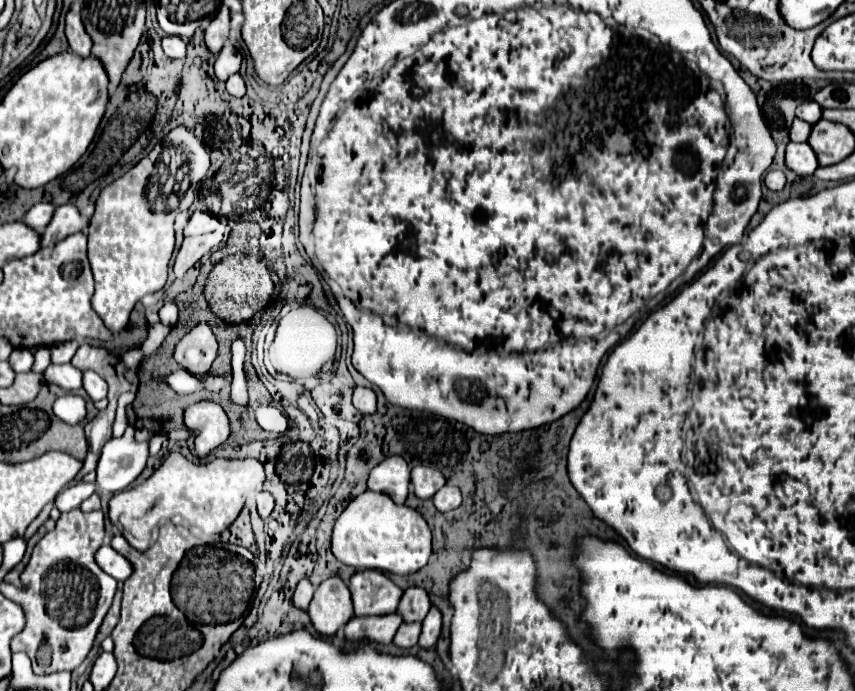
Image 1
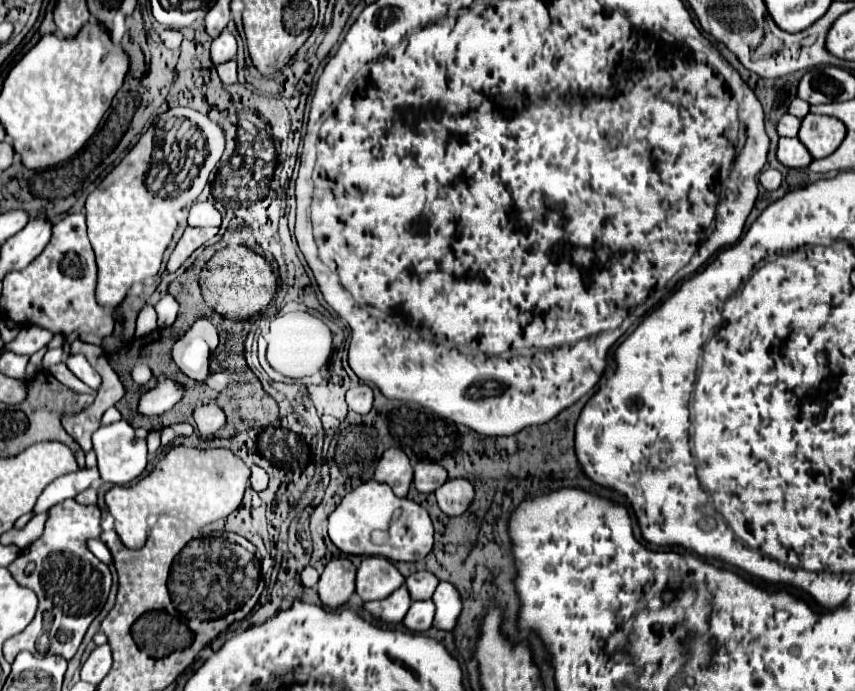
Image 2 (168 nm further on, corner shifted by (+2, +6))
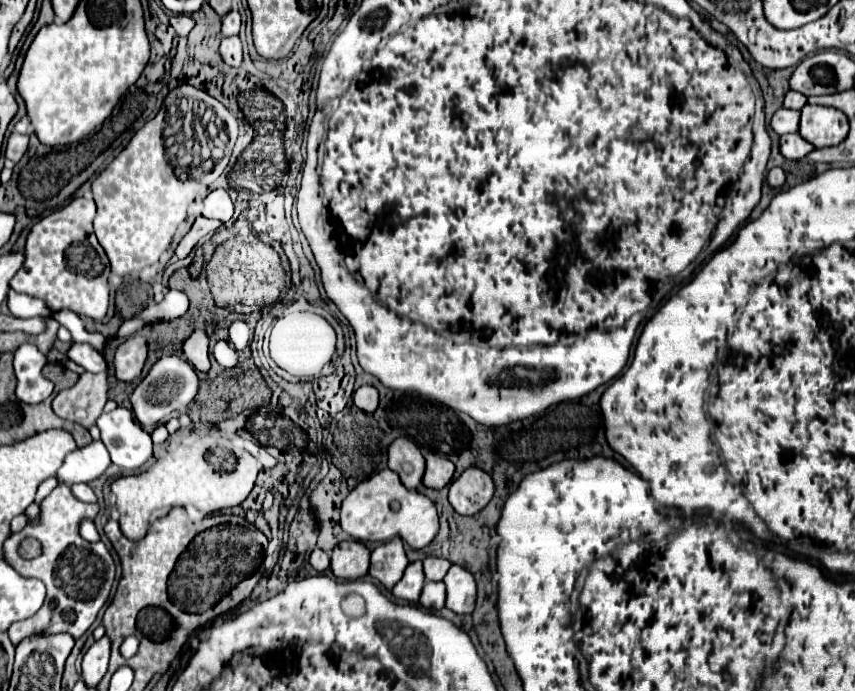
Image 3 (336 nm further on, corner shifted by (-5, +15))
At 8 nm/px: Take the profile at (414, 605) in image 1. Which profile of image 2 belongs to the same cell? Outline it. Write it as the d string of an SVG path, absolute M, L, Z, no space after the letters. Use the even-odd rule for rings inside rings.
M428 570L414 572L406 578L406 586L408 586L408 592L410 592L412 600L430 600L438 582L440 580Z

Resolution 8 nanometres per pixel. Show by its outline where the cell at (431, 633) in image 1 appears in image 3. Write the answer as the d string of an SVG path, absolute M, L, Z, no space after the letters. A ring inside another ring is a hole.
M451 565L443 583L447 585L447 609L459 615L471 615L475 609L475 579L473 575L459 567Z

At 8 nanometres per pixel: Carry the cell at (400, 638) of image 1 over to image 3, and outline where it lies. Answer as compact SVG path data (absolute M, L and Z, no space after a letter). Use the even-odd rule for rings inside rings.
M427 581L419 599L419 605L427 611L439 611L445 605L445 585L439 583L431 583Z

